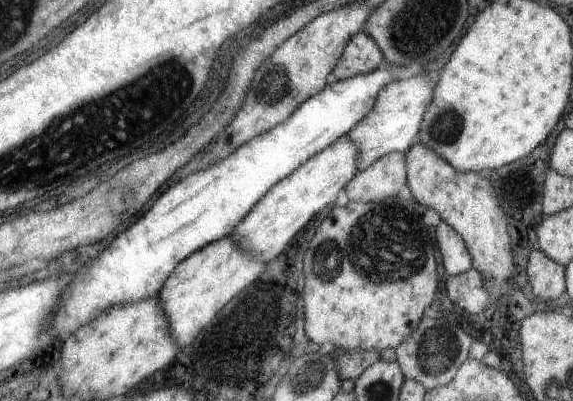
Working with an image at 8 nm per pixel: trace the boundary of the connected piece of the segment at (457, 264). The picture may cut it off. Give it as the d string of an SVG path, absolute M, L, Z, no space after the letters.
M440 221L437 233L440 260L447 275L454 276L473 267L470 250L466 248L465 242L457 231L444 221Z

